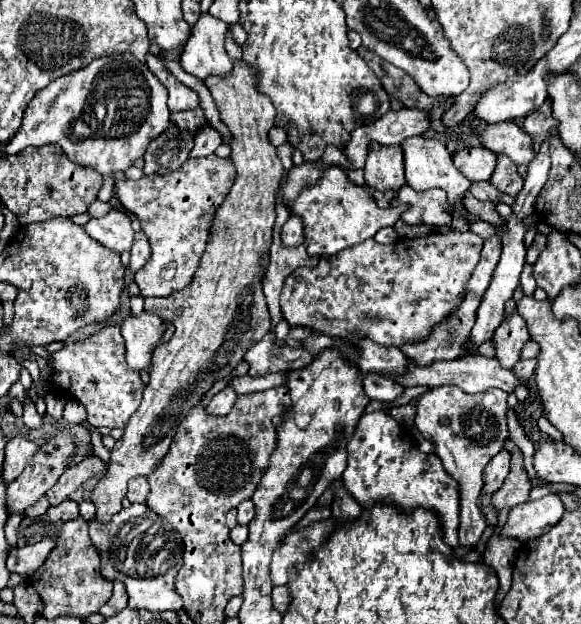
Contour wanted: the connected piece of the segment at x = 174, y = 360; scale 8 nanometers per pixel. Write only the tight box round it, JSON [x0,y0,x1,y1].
[91,60,285,520]

